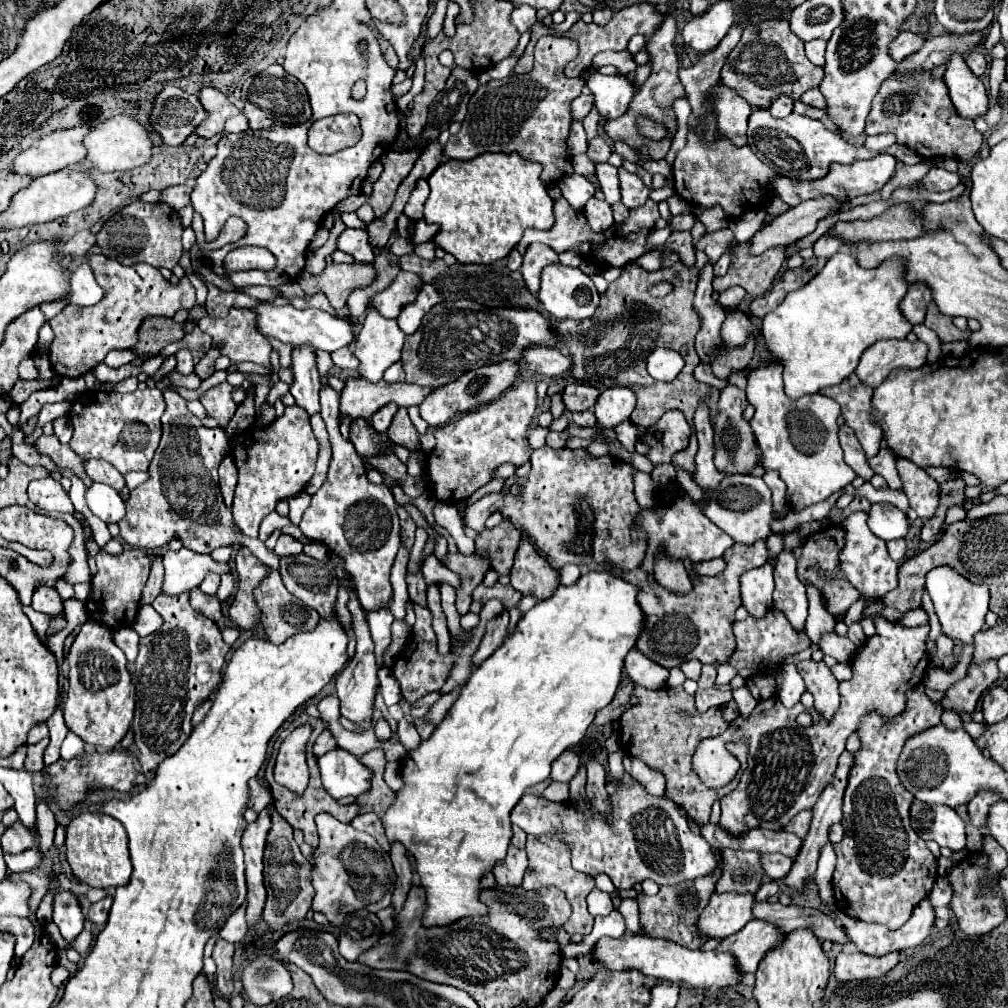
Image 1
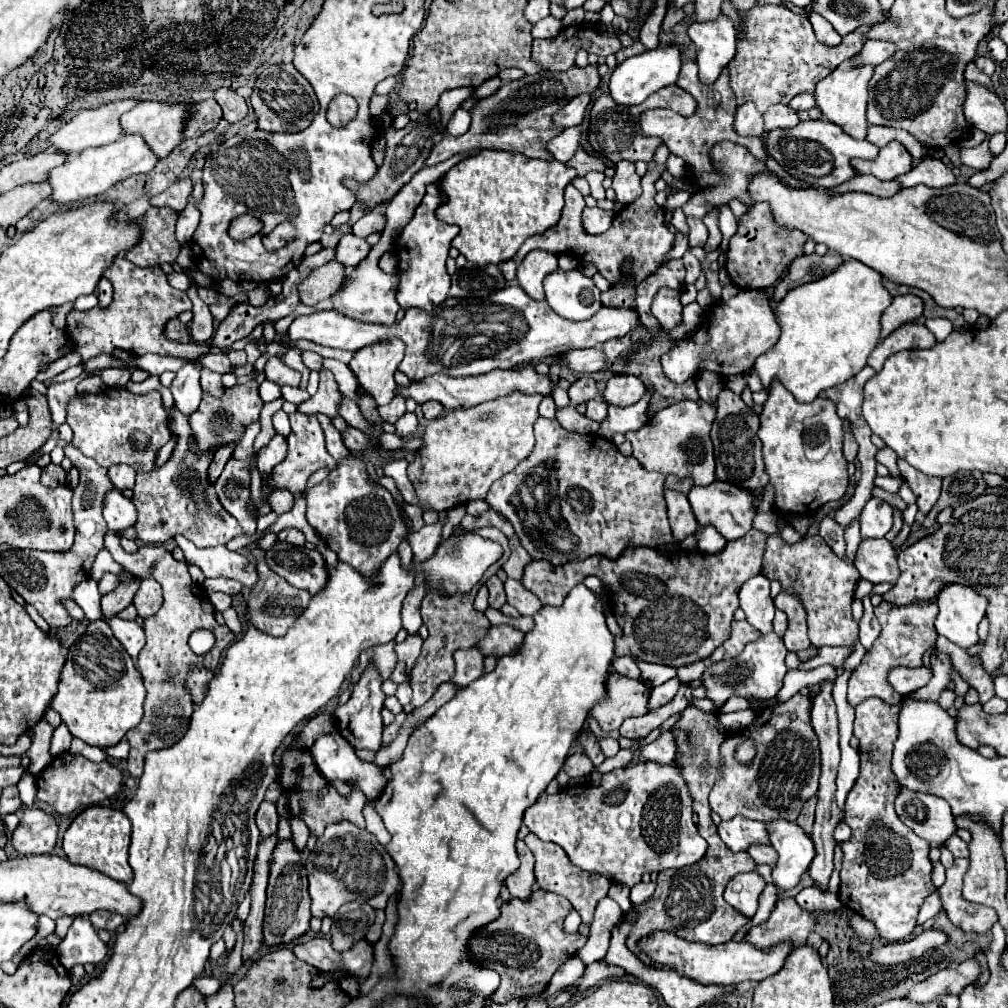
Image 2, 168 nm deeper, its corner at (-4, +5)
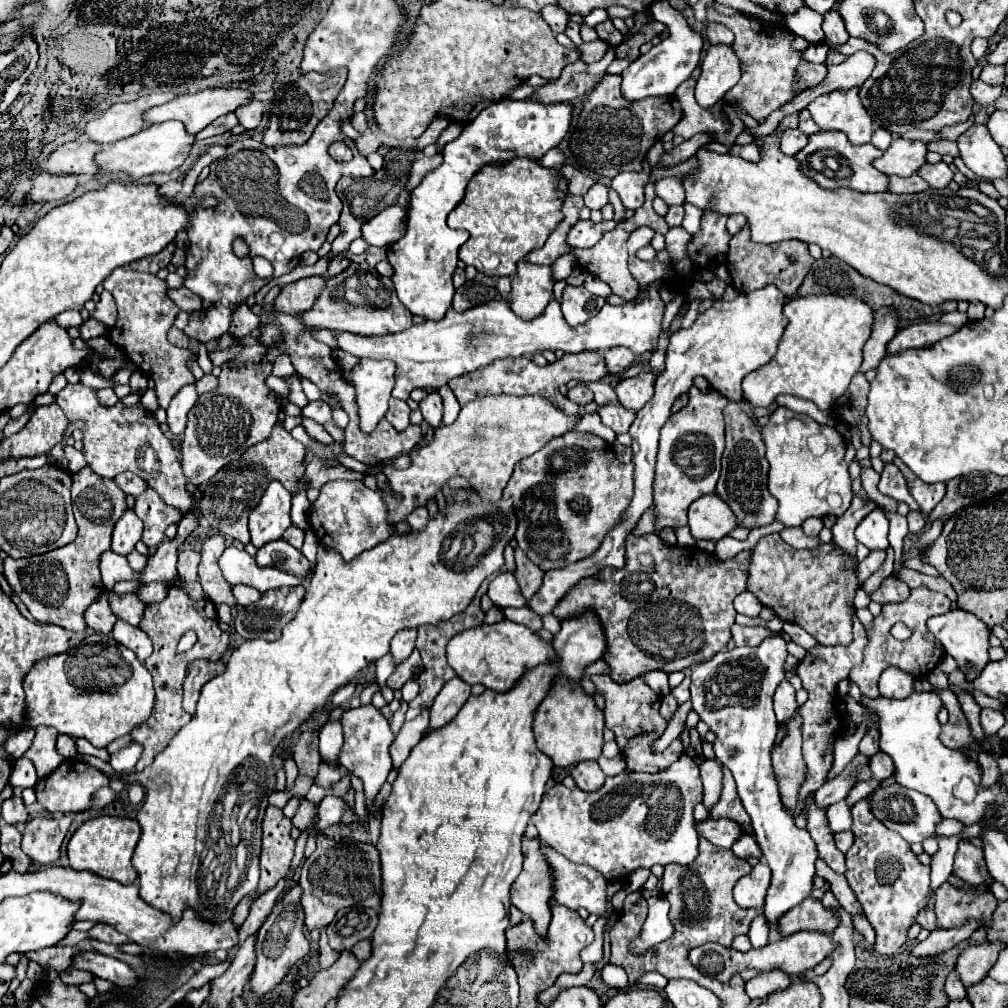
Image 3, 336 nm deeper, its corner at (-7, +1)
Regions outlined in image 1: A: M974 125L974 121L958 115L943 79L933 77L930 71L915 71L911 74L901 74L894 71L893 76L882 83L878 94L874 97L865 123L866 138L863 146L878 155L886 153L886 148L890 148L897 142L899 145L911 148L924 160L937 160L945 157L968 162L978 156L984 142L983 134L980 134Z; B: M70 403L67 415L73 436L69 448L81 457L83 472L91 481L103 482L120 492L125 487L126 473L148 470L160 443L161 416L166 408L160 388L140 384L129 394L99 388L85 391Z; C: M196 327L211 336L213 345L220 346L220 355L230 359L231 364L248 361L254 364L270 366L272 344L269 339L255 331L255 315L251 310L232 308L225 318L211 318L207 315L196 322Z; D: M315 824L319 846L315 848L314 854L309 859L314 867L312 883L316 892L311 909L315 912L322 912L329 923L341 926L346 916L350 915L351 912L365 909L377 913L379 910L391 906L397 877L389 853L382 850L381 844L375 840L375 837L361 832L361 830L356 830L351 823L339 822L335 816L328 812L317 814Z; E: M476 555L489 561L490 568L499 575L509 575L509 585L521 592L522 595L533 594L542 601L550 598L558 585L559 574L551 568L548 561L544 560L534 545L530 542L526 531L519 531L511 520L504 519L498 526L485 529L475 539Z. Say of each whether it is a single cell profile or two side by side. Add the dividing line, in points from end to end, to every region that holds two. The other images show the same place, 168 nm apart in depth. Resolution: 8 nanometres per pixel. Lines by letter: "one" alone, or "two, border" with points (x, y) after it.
A: two, border (866, 135), (889, 132), (897, 141)
B: two, border (81, 457), (106, 459), (123, 475)
C: one
D: one
E: two, border (521, 531), (514, 553), (509, 574)

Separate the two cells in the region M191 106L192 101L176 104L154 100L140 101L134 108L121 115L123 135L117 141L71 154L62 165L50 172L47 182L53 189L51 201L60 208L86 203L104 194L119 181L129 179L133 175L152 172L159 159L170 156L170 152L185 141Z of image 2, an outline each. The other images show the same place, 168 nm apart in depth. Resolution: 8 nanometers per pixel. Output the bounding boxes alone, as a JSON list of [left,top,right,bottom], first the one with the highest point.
[[120,100,192,159],[47,134,158,208]]

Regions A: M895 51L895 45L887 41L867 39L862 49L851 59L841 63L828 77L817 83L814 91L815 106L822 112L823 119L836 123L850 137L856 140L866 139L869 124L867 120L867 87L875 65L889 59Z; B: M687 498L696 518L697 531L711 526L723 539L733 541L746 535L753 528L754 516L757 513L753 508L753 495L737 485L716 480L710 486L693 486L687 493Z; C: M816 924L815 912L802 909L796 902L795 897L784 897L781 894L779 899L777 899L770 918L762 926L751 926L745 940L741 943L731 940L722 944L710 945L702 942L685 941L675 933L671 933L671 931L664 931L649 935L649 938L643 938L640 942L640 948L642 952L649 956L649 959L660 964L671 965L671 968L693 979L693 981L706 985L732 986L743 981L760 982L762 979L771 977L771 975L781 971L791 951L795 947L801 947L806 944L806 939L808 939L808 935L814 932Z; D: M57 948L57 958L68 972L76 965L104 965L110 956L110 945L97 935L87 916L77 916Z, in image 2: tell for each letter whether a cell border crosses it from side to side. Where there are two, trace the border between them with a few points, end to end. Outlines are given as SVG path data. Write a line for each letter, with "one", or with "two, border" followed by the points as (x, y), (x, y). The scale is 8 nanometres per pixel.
A: two, border (851, 57), (852, 63), (855, 66), (863, 66), (869, 63), (873, 66)
B: one
C: two, border (744, 940), (748, 940), (762, 948), (768, 948), (780, 940), (789, 940), (794, 947)
D: one

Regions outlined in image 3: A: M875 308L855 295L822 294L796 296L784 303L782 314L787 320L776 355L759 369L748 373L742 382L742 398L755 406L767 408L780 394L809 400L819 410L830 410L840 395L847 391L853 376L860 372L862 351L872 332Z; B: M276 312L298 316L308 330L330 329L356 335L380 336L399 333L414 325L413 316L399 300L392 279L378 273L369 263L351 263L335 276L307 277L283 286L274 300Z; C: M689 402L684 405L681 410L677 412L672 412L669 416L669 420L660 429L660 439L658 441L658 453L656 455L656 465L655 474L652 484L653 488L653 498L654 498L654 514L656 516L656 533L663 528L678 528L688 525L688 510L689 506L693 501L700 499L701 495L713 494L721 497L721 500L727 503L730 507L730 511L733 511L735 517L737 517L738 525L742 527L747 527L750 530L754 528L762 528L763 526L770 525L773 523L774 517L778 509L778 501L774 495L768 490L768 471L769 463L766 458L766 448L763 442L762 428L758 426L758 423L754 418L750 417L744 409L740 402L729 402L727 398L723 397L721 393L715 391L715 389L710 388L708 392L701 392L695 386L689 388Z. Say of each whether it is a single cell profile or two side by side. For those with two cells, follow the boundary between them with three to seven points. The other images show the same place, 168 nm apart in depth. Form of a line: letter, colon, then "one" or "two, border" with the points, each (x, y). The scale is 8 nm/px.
A: one
B: two, border (328, 276), (316, 301), (298, 316)
C: two, border (729, 402), (721, 411), (724, 420), (723, 450), (716, 491)

